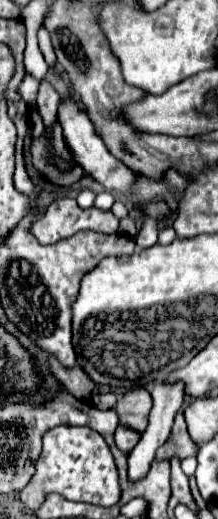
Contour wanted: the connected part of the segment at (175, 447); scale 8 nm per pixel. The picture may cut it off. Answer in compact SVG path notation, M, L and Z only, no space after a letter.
M178 412L176 418L174 418L172 432L170 432L168 440L164 442L164 446L158 448L156 458L166 458L166 460L170 460L174 456L188 458L188 456L196 456L196 452L198 452L198 446L196 446L196 442L190 438L190 434L186 430L186 422L184 422L182 412Z

